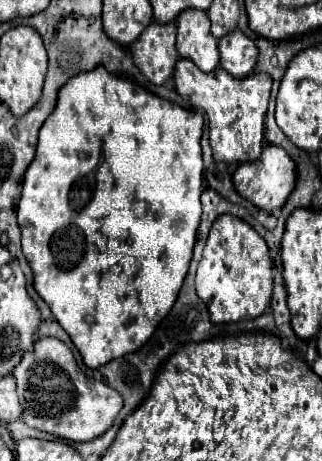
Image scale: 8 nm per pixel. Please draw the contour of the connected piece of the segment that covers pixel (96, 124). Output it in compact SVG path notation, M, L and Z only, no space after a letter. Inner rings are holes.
M101 65L95 67L93 71L85 71L85 73L71 77L59 89L59 101L57 101L55 113L51 113L51 117L43 123L43 129L39 131L37 153L23 179L23 191L17 203L17 221L21 227L23 253L31 265L33 277L37 277L37 285L33 279L33 287L37 287L35 291L39 293L39 297L49 305L59 325L67 331L67 335L71 337L73 345L81 353L83 363L87 367L101 367L109 363L111 359L123 357L143 347L151 339L151 335L155 333L163 317L171 311L177 299L177 293L189 271L189 263L193 257L193 245L197 239L197 227L201 219L199 195L205 185L203 183L202 149L199 143L202 135L203 115L201 113L187 111L179 107L177 103L161 99L129 79L107 73L107 69Z

